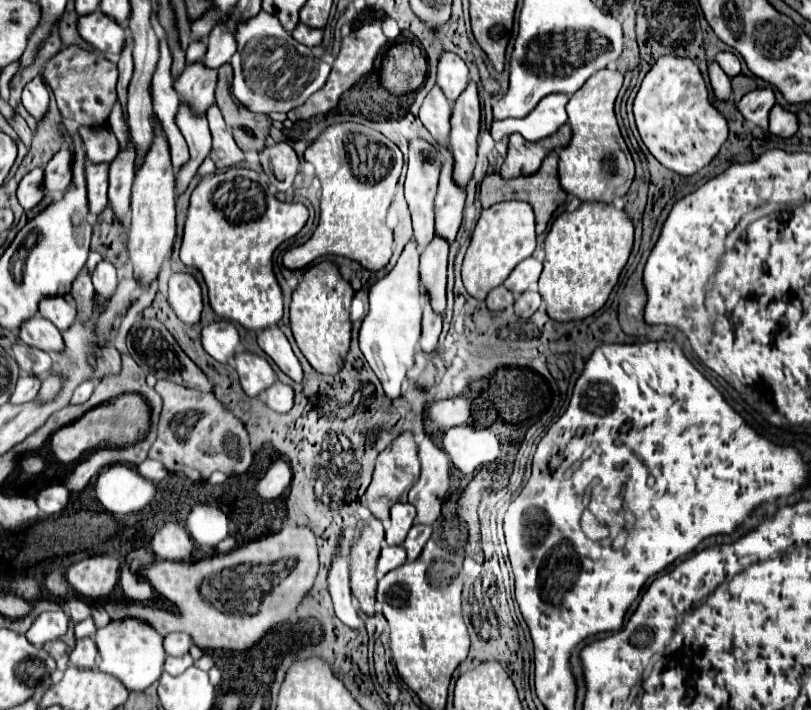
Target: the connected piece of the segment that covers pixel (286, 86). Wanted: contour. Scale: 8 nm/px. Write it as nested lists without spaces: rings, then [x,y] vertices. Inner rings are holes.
[[[266,11],[238,21],[234,39],[238,49],[230,59],[230,65],[234,67],[232,95],[252,113],[288,113],[306,103],[306,99],[320,91],[328,81],[330,65],[316,59],[310,47],[298,43],[280,25],[278,17]]]

